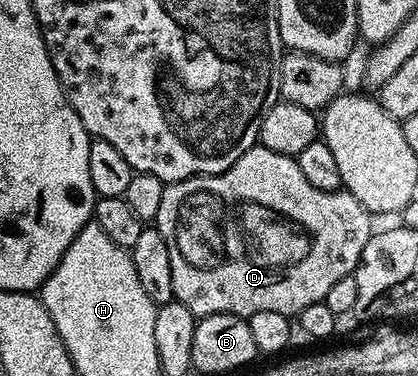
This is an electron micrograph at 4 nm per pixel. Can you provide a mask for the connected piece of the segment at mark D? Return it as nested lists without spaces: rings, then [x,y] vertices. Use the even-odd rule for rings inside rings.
[[[259,143],[247,150],[227,171],[222,173],[206,173],[203,177],[189,177],[186,181],[175,181],[166,184],[163,191],[163,199],[159,202],[159,215],[155,222],[155,228],[163,235],[167,242],[167,251],[171,258],[171,287],[176,301],[183,303],[187,311],[191,311],[194,317],[200,319],[207,315],[226,313],[236,317],[248,318],[255,315],[255,311],[279,311],[279,315],[293,319],[303,311],[303,307],[311,307],[311,303],[324,301],[327,291],[339,283],[339,279],[350,276],[357,268],[359,259],[363,255],[363,247],[367,247],[370,237],[375,232],[375,226],[371,222],[371,214],[364,209],[344,188],[335,191],[323,191],[319,187],[311,187],[303,171],[299,171],[299,163],[296,159],[287,155],[279,155]]]

